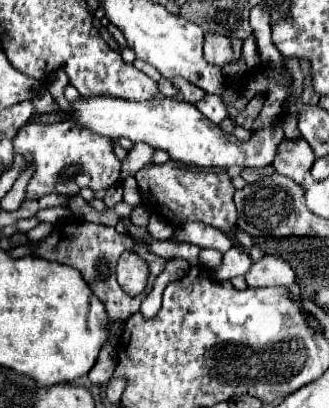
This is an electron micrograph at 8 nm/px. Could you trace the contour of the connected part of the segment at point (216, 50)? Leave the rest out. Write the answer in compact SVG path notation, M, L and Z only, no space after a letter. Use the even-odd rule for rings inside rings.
M216 32L204 34L204 56L216 66L224 66L228 60L234 60L242 54L242 40L228 38Z

